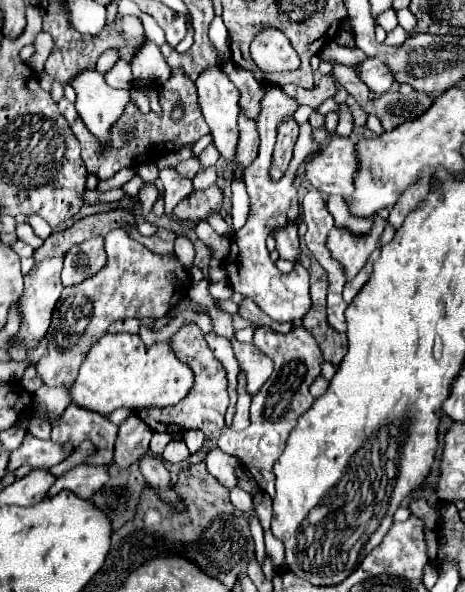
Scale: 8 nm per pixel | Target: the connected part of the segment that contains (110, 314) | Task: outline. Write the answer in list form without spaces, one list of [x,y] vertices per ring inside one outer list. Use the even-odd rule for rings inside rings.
[[[124,230],[106,234],[108,264],[84,284],[64,288],[48,328],[48,354],[36,364],[46,386],[74,384],[88,350],[106,334],[106,328],[124,318],[162,318],[188,294],[190,276],[176,254],[156,254],[132,240]]]

